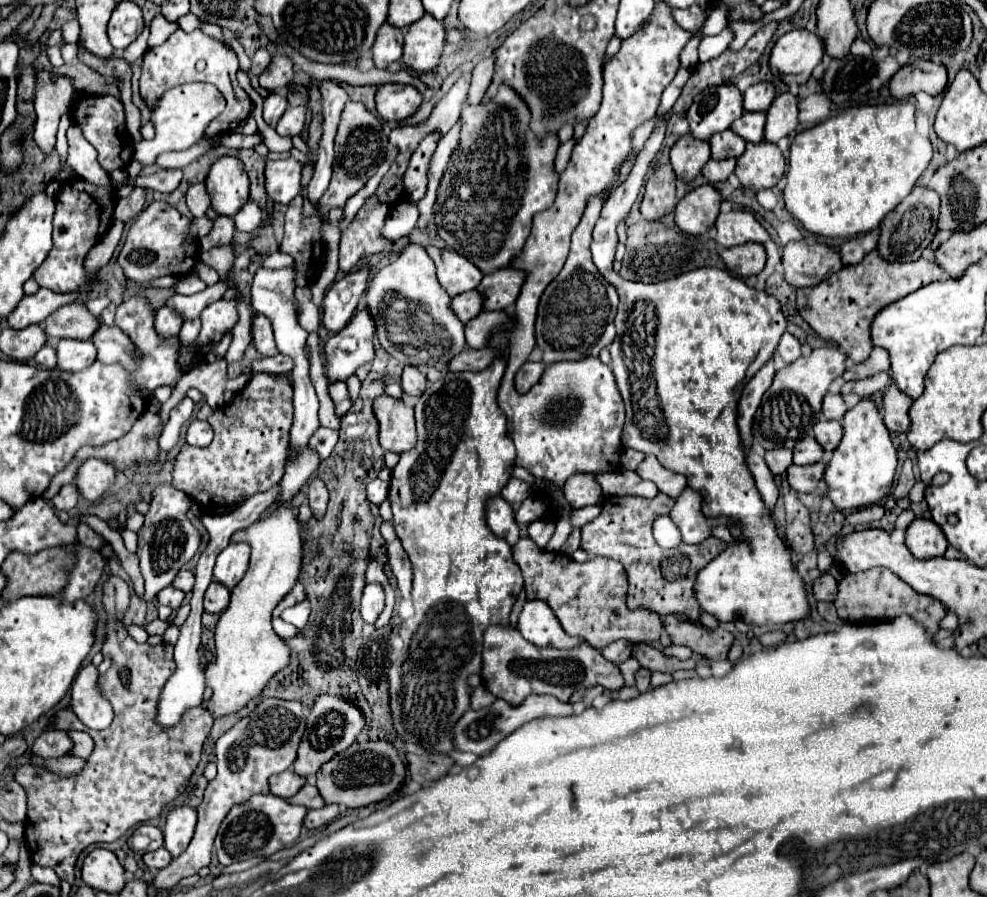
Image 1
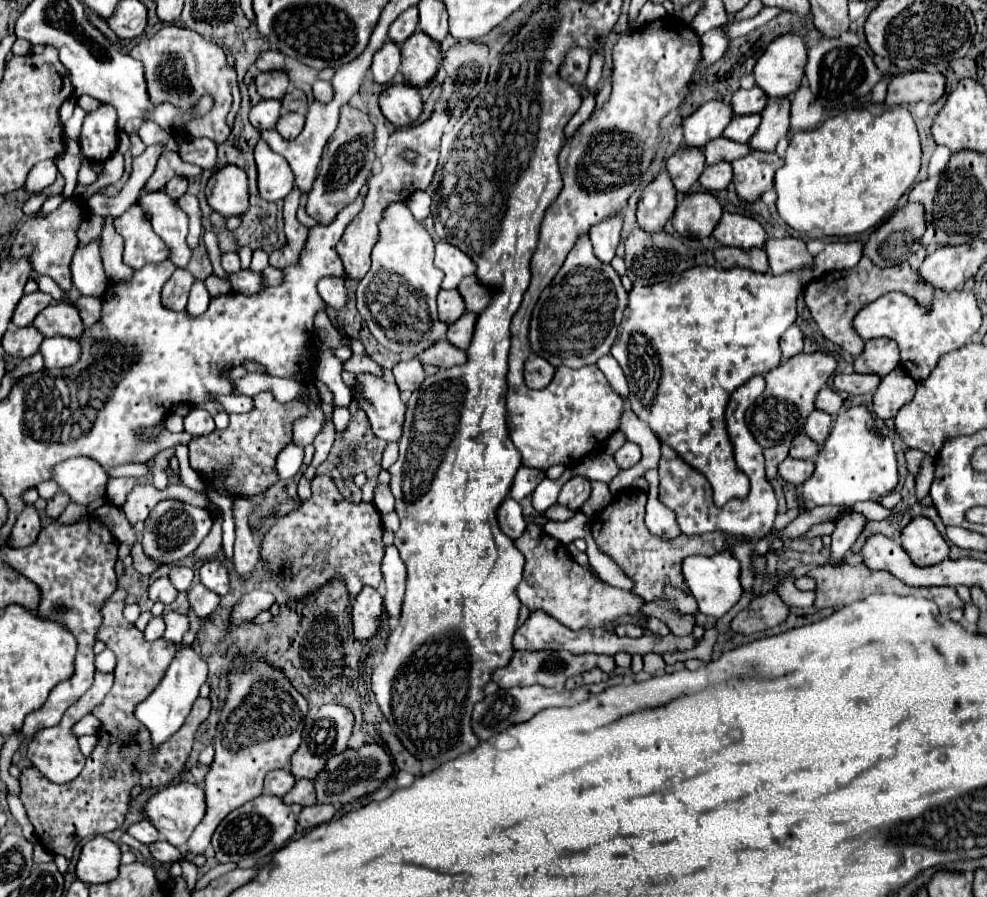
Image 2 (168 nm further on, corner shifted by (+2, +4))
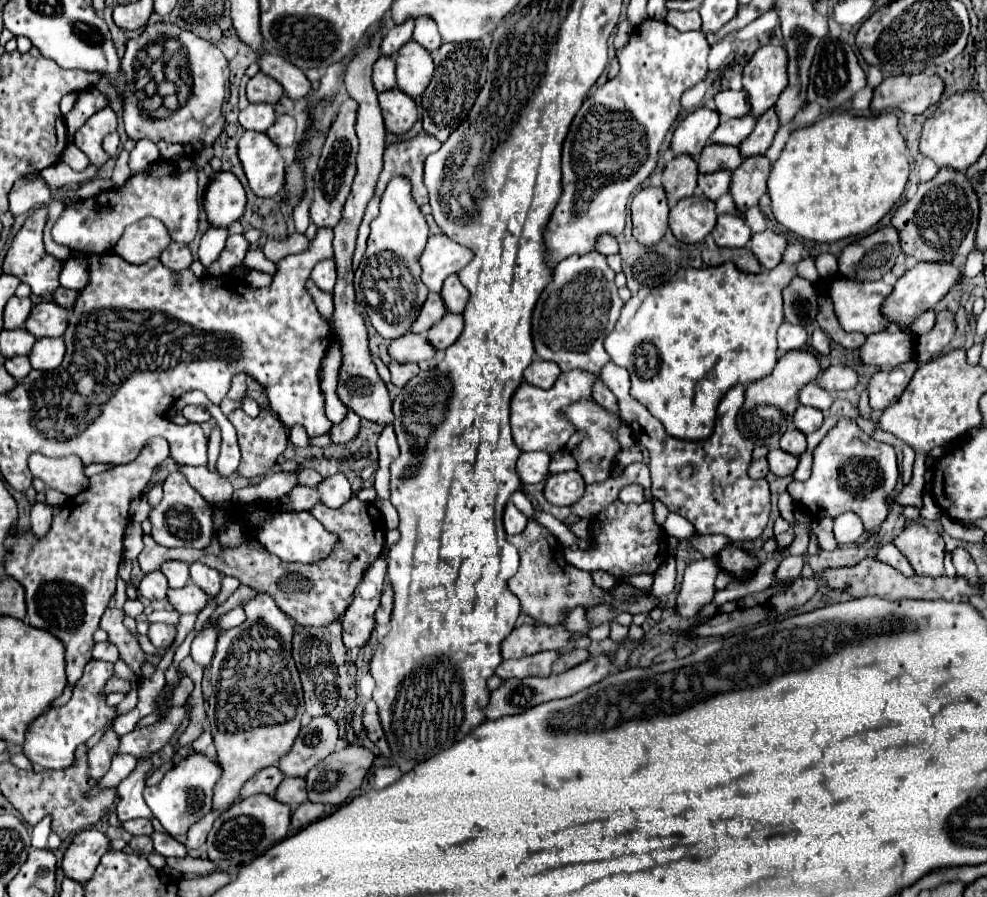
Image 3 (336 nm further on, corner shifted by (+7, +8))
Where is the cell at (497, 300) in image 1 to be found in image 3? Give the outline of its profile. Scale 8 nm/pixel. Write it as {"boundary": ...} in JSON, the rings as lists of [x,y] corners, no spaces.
{"boundary":[[[451,274],[445,284],[443,284],[443,290],[441,290],[441,296],[445,300],[445,306],[449,312],[455,312],[455,314],[461,314],[465,310],[465,304],[469,300],[469,292],[465,290],[465,286],[459,282],[457,274]]]}

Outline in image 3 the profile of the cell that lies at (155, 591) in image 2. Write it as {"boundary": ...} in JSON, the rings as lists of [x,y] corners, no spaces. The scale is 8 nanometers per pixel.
{"boundary":[[[157,570],[151,574],[145,574],[145,578],[139,584],[139,592],[147,598],[147,600],[163,600],[167,596],[167,578]]]}

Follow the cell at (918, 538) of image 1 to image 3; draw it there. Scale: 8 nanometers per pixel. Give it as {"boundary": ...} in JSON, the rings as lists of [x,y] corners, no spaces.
{"boundary":[[[919,522],[907,524],[893,544],[901,550],[901,554],[909,560],[909,564],[919,576],[945,574],[943,572],[945,542],[937,532],[927,530],[925,524]]]}

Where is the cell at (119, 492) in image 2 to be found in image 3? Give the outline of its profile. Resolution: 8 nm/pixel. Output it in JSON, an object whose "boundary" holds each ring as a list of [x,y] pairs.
{"boundary":[[[153,438],[153,440],[149,440],[149,442],[145,444],[145,448],[141,450],[141,454],[139,454],[139,458],[137,458],[137,460],[133,460],[133,462],[129,462],[129,464],[115,466],[113,470],[101,472],[101,474],[97,474],[97,476],[91,476],[91,478],[89,478],[89,482],[91,482],[91,484],[89,484],[89,488],[87,488],[85,492],[81,492],[81,494],[77,494],[77,496],[69,498],[69,500],[73,500],[73,504],[63,506],[63,508],[61,508],[61,512],[53,516],[53,526],[51,526],[51,530],[49,530],[43,538],[37,538],[33,532],[23,532],[23,534],[19,534],[19,536],[15,538],[13,546],[9,548],[7,558],[3,560],[3,568],[5,568],[5,572],[7,572],[9,576],[13,576],[17,582],[21,582],[21,584],[23,584],[23,588],[25,588],[25,596],[27,596],[27,618],[29,618],[29,624],[31,624],[31,626],[35,626],[35,628],[49,630],[51,634],[55,634],[55,636],[65,644],[65,654],[67,654],[67,682],[69,682],[69,686],[71,686],[71,688],[75,688],[75,682],[79,682],[79,676],[83,676],[83,668],[85,668],[85,664],[91,660],[91,650],[93,650],[93,644],[95,644],[95,642],[93,642],[93,632],[99,628],[101,614],[105,612],[105,608],[109,606],[111,596],[115,594],[117,568],[119,568],[119,564],[121,564],[121,560],[123,560],[123,544],[121,544],[121,540],[123,540],[123,530],[125,530],[125,526],[127,526],[127,522],[129,522],[129,504],[131,504],[131,500],[133,500],[135,496],[143,494],[143,488],[145,488],[145,486],[147,486],[147,482],[151,480],[153,468],[155,468],[159,462],[167,460],[167,458],[169,458],[169,444],[167,444],[167,440],[165,440],[165,438]]]}

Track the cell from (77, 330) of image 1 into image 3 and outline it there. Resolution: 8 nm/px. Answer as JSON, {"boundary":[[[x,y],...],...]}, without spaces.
{"boundary":[[[41,302],[37,306],[33,306],[25,328],[35,336],[35,338],[43,338],[43,336],[63,336],[67,330],[67,308],[61,308],[55,302]]]}

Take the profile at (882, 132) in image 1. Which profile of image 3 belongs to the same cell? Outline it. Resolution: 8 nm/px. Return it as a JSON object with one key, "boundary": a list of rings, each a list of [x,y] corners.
{"boundary":[[[843,112],[825,116],[813,126],[791,132],[779,160],[773,164],[767,190],[779,224],[803,238],[815,242],[833,242],[873,228],[903,194],[909,170],[907,144],[899,132],[899,118],[893,112],[883,112],[869,118]]]}

